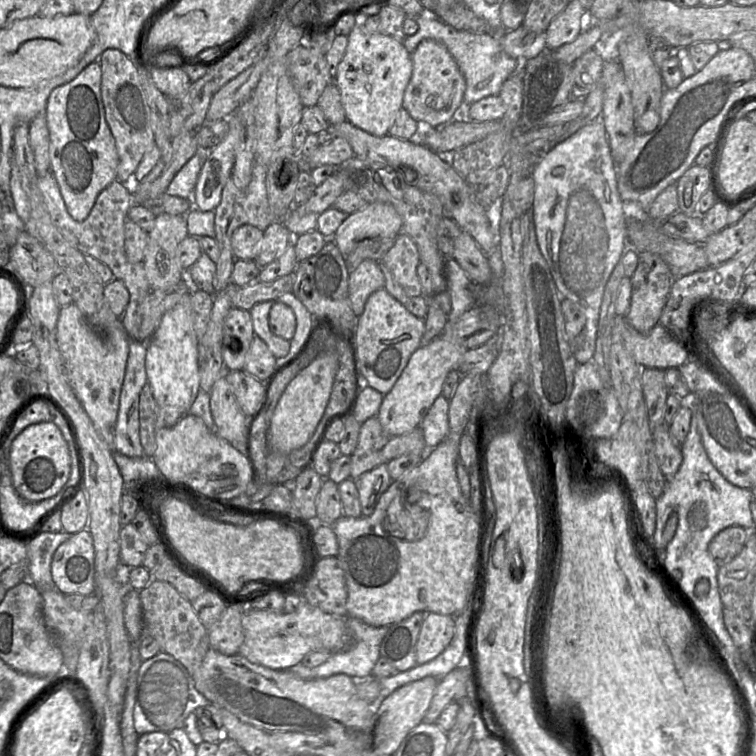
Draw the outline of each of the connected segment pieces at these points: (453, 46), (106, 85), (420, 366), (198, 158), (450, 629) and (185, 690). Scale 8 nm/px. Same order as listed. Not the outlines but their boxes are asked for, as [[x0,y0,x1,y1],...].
[[404,10,522,104],[97,48,155,183],[377,336,464,436],[165,146,211,199],[416,613,454,664],[133,652,210,736]]

